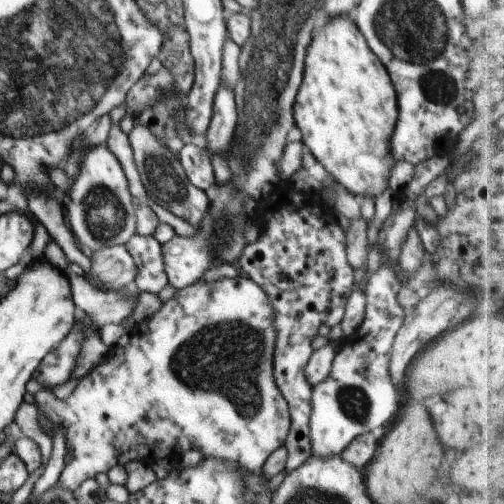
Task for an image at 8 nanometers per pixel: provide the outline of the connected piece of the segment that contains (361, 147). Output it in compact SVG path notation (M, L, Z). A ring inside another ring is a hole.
M348 16L320 19L313 33L306 60L304 80L298 88L293 106L293 119L300 128L303 144L318 162L318 170L332 174L334 180L350 194L361 198L378 198L388 189L388 178L396 164L390 154L390 138L398 120L398 100L386 67L368 48L364 35Z

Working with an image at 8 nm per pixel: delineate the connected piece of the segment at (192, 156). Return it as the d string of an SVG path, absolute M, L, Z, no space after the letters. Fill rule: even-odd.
M187 143L178 152L177 157L194 186L205 191L216 183L215 170L207 148Z

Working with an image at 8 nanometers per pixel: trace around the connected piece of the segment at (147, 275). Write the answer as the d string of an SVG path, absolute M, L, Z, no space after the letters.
M137 233L125 244L136 266L136 286L141 292L160 292L169 283L162 256L162 245L154 235L142 236Z

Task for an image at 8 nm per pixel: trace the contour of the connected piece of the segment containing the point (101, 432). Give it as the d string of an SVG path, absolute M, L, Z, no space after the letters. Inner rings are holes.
M242 277L223 278L221 280L205 282L200 279L196 284L187 286L186 288L177 290L176 294L166 301L162 308L148 317L142 324L133 326L130 334L130 342L124 350L118 350L118 354L108 354L106 360L96 366L89 376L84 377L76 388L72 390L72 394L64 400L60 400L54 396L48 389L42 389L34 394L35 405L38 408L38 414L42 412L44 416L48 416L52 428L48 430L50 436L54 434L54 430L58 426L64 428L64 438L66 438L67 451L72 456L72 460L66 464L61 473L61 478L57 481L58 486L66 488L66 490L78 490L78 486L90 478L95 478L99 473L108 474L110 468L120 464L122 460L131 461L151 461L151 453L153 446L156 448L156 442L162 438L164 440L164 448L168 450L167 459L176 461L176 457L180 456L180 452L186 450L200 450L203 458L220 458L220 460L230 460L230 462L238 462L244 470L248 470L250 479L254 474L261 472L266 459L275 450L278 450L287 439L291 418L289 406L286 399L282 396L280 389L274 382L272 374L274 360L274 348L276 346L276 328L274 328L274 308L270 302L269 294L262 290L252 279ZM264 362L268 362L268 378L258 378L260 368L264 366Z

